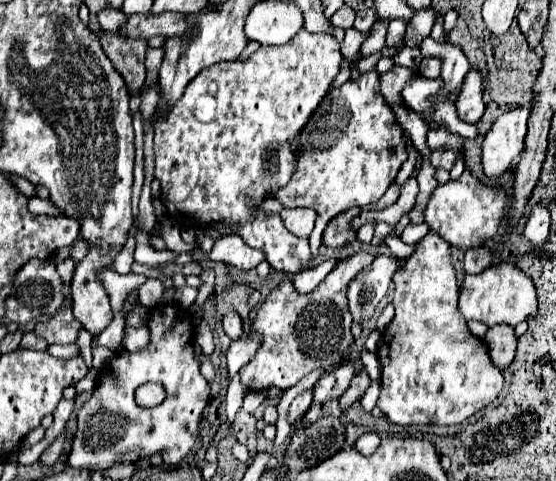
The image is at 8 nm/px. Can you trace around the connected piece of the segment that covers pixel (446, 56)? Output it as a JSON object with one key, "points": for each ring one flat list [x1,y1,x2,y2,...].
{"points":[[431,37,423,39,423,43,419,45,420,52,423,57,437,56,443,61,443,69,441,69,441,79,445,81,443,93,445,95,457,95,463,83,463,77,469,71,469,59,463,53,461,47,453,45,453,43,437,43]]}

